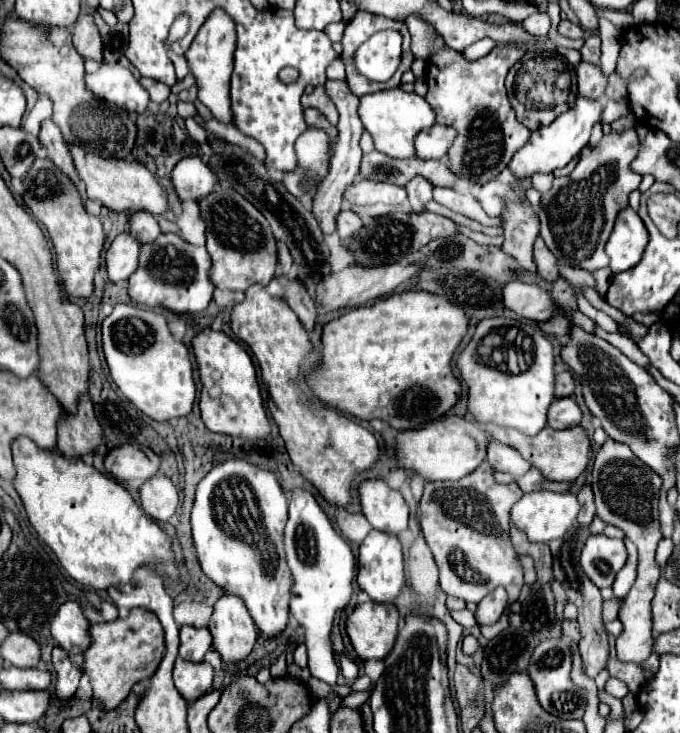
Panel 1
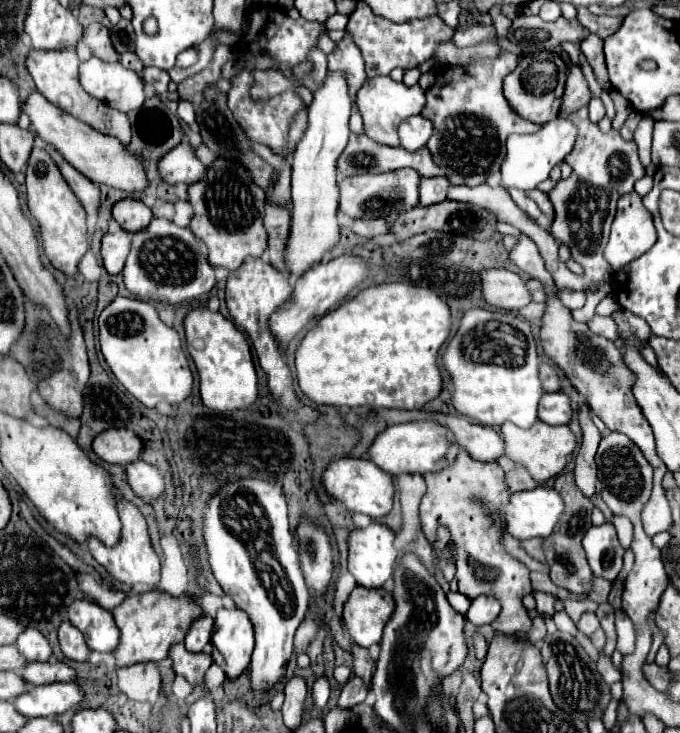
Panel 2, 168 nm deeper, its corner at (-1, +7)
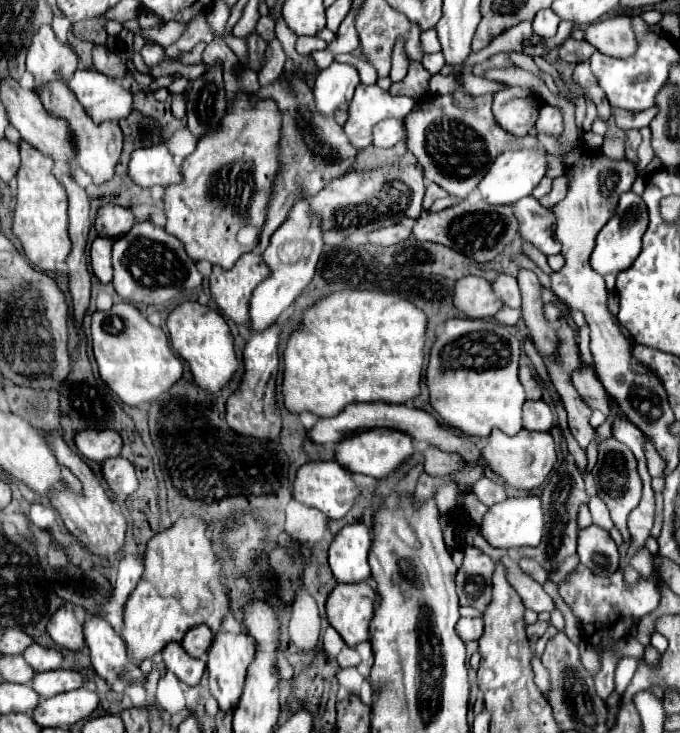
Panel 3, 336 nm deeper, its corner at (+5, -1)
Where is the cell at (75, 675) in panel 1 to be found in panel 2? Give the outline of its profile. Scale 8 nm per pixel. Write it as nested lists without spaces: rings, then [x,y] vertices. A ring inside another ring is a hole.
[[[62,622],[62,626],[58,628],[58,642],[60,642],[62,654],[68,660],[74,660],[74,662],[88,660],[88,646],[84,646],[84,636],[76,628],[68,626],[68,622]]]

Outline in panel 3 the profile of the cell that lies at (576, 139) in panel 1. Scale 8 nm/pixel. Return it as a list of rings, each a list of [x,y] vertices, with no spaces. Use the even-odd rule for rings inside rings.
[[[506,150],[502,152],[486,176],[480,180],[478,190],[488,204],[514,204],[518,198],[530,196],[532,188],[546,174],[546,156],[538,150]]]

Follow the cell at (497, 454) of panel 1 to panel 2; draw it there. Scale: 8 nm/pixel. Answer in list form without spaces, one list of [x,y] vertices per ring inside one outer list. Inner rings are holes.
[[[436,414],[434,418],[444,422],[456,434],[458,444],[466,448],[472,458],[480,462],[496,462],[500,456],[504,456],[504,438],[494,428],[470,424],[464,418],[444,414]]]

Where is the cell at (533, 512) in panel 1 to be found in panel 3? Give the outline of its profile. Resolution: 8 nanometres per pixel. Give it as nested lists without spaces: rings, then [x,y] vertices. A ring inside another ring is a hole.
[[[538,496],[528,498],[508,498],[504,502],[494,504],[482,518],[480,534],[494,548],[522,548],[522,546],[538,546],[544,532],[544,514]]]

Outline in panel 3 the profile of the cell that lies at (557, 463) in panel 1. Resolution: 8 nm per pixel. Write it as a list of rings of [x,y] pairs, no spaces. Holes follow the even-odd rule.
[[[494,428],[488,438],[488,444],[482,448],[482,460],[492,468],[494,474],[498,474],[504,480],[506,486],[512,486],[518,490],[532,490],[546,480],[548,472],[556,462],[554,440],[550,432],[530,432],[522,428],[518,434],[508,436],[502,430]]]

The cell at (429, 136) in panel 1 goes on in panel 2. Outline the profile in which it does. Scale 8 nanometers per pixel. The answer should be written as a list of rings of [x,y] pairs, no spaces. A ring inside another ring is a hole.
[[[424,116],[406,118],[400,124],[400,146],[410,152],[420,150],[428,144],[432,134],[434,134],[434,126],[428,118],[424,118]]]

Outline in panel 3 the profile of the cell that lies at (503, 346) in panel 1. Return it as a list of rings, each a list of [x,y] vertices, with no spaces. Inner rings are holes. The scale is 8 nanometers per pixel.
[[[494,318],[446,320],[444,332],[432,344],[426,368],[432,408],[448,426],[468,436],[486,438],[494,426],[504,434],[516,434],[522,428],[522,404],[526,402],[518,380],[518,362],[520,340]]]

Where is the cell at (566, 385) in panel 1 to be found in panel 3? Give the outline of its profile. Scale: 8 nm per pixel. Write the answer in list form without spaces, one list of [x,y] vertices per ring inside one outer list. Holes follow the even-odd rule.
[[[520,366],[520,382],[524,386],[524,392],[526,392],[526,398],[528,400],[540,400],[542,398],[542,386],[538,382],[538,378],[534,376],[534,372],[528,368],[528,366]]]

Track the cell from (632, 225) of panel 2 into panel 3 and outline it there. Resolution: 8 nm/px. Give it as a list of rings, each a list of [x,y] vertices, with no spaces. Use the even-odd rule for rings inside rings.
[[[632,190],[624,192],[620,196],[620,204],[618,204],[618,210],[616,210],[614,218],[600,230],[600,234],[596,238],[596,248],[590,256],[590,264],[606,280],[608,292],[614,292],[616,276],[622,270],[628,270],[628,266],[632,266],[632,262],[640,254],[642,234],[646,232],[646,228],[648,228],[648,208],[646,208],[642,196],[634,194]]]

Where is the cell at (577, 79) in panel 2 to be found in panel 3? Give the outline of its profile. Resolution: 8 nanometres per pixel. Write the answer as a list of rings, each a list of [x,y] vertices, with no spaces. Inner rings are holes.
[[[542,104],[534,128],[538,134],[548,134],[548,136],[562,134],[562,112],[556,106]]]

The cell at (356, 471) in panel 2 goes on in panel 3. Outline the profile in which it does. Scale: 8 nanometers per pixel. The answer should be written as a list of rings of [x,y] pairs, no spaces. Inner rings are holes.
[[[320,460],[318,462],[306,462],[304,466],[300,466],[296,470],[292,498],[304,506],[322,510],[328,518],[336,518],[336,520],[344,518],[348,514],[348,510],[354,506],[358,494],[360,494],[360,490],[356,486],[356,482],[350,478],[350,472],[344,470],[334,460],[330,460],[330,462],[320,462]]]

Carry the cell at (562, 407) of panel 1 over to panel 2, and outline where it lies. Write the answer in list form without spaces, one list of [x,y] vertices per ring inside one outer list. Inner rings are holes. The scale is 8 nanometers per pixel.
[[[564,392],[544,394],[538,406],[538,418],[546,424],[568,424],[572,418],[572,402]]]

